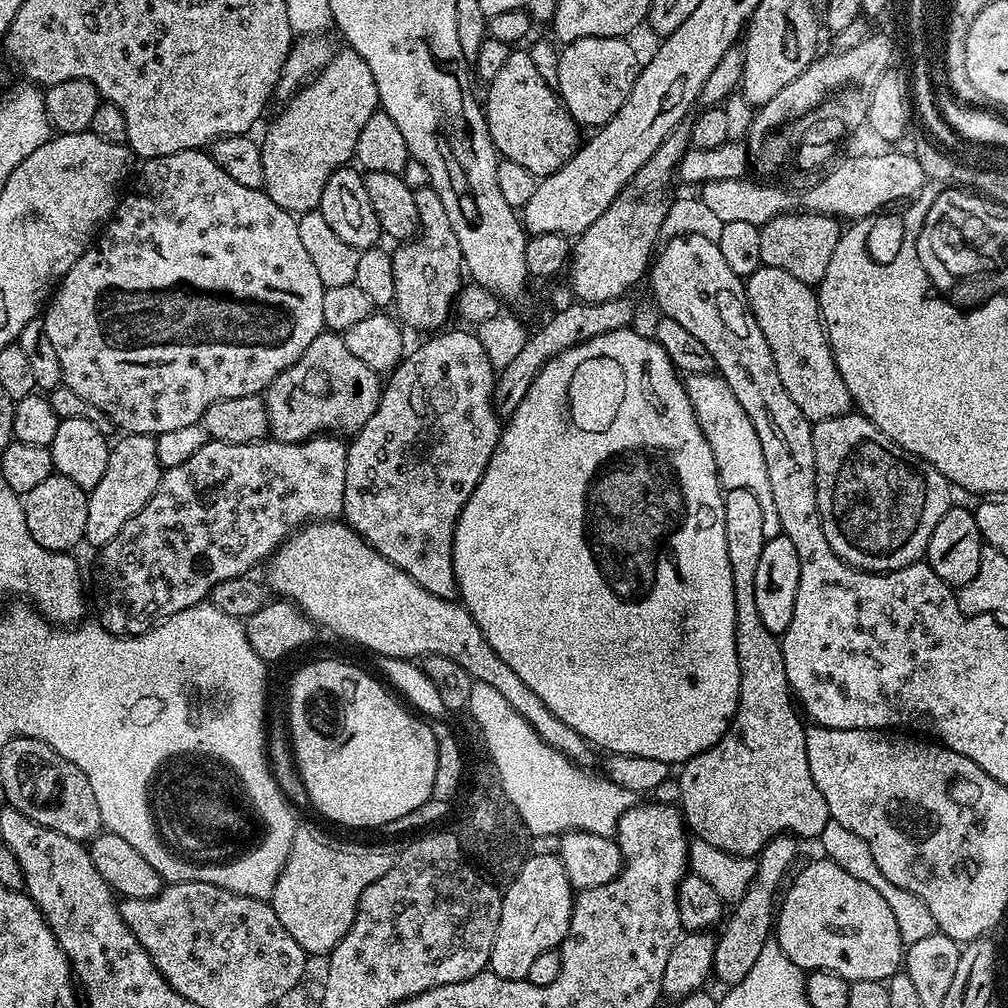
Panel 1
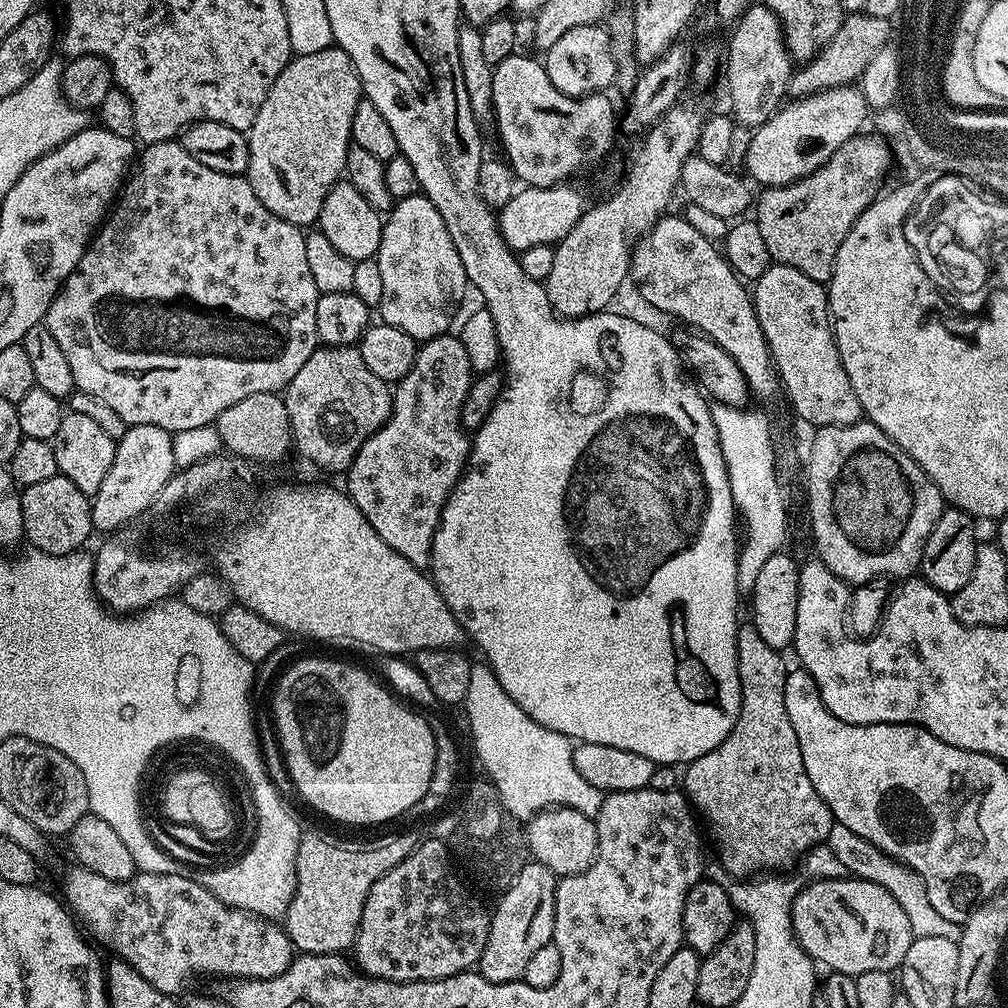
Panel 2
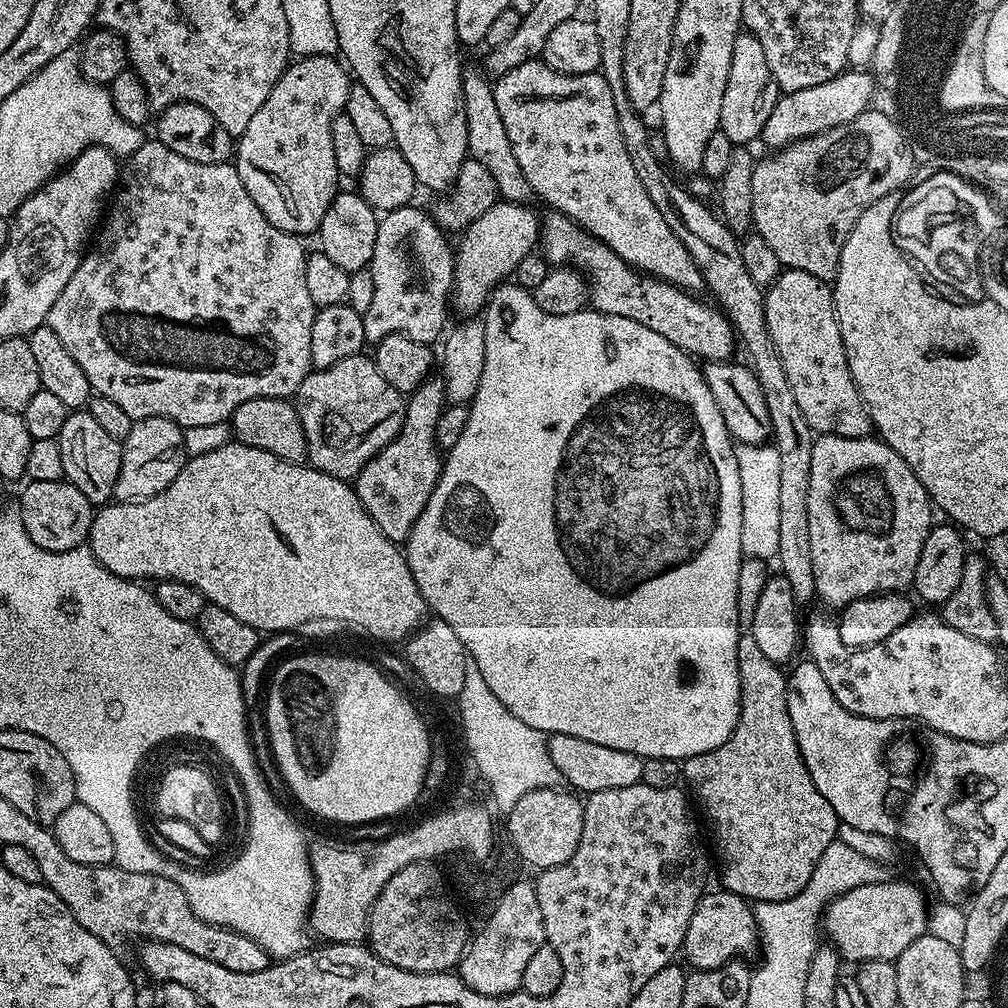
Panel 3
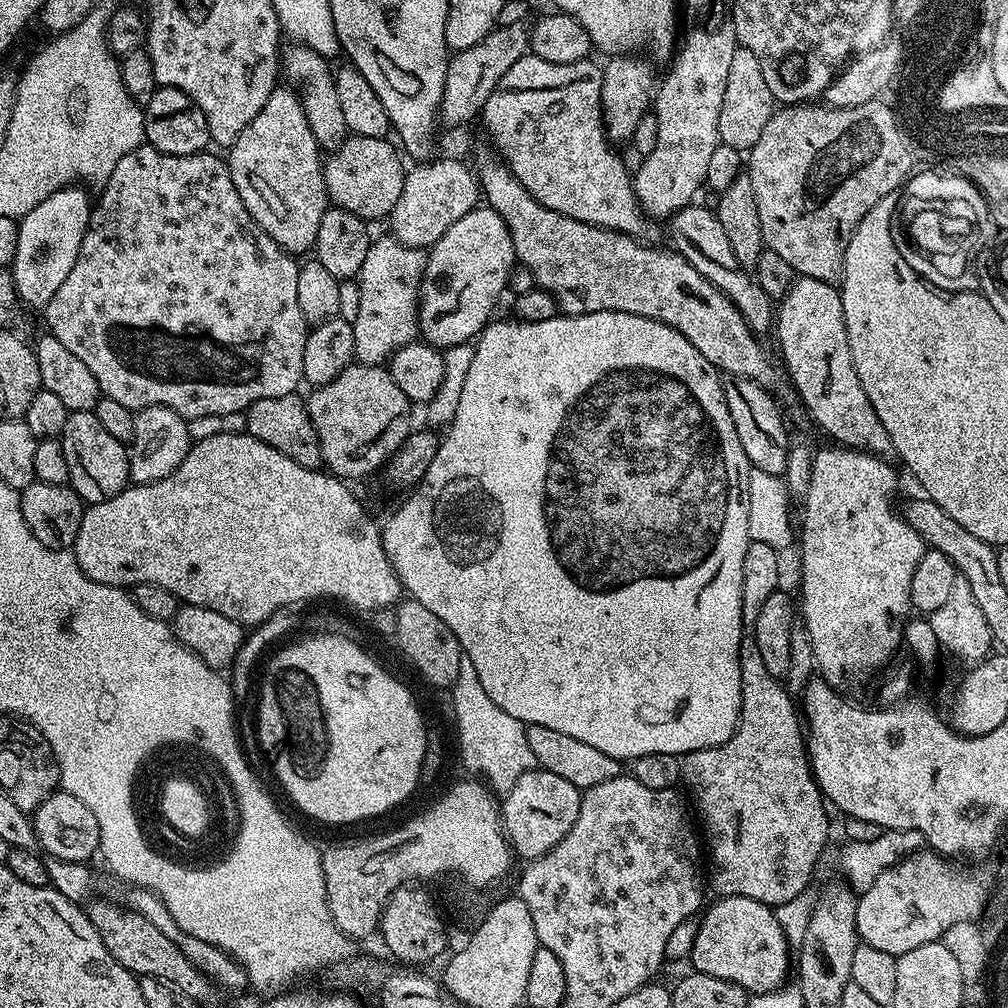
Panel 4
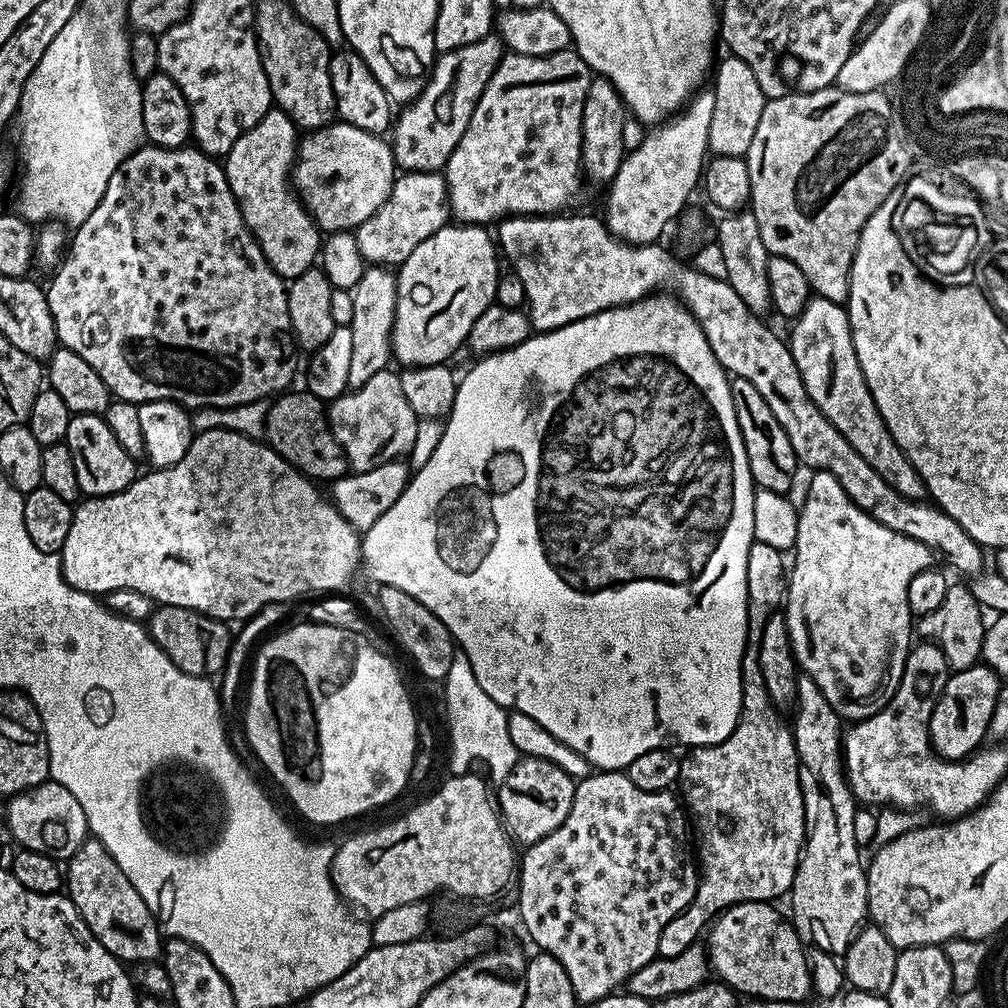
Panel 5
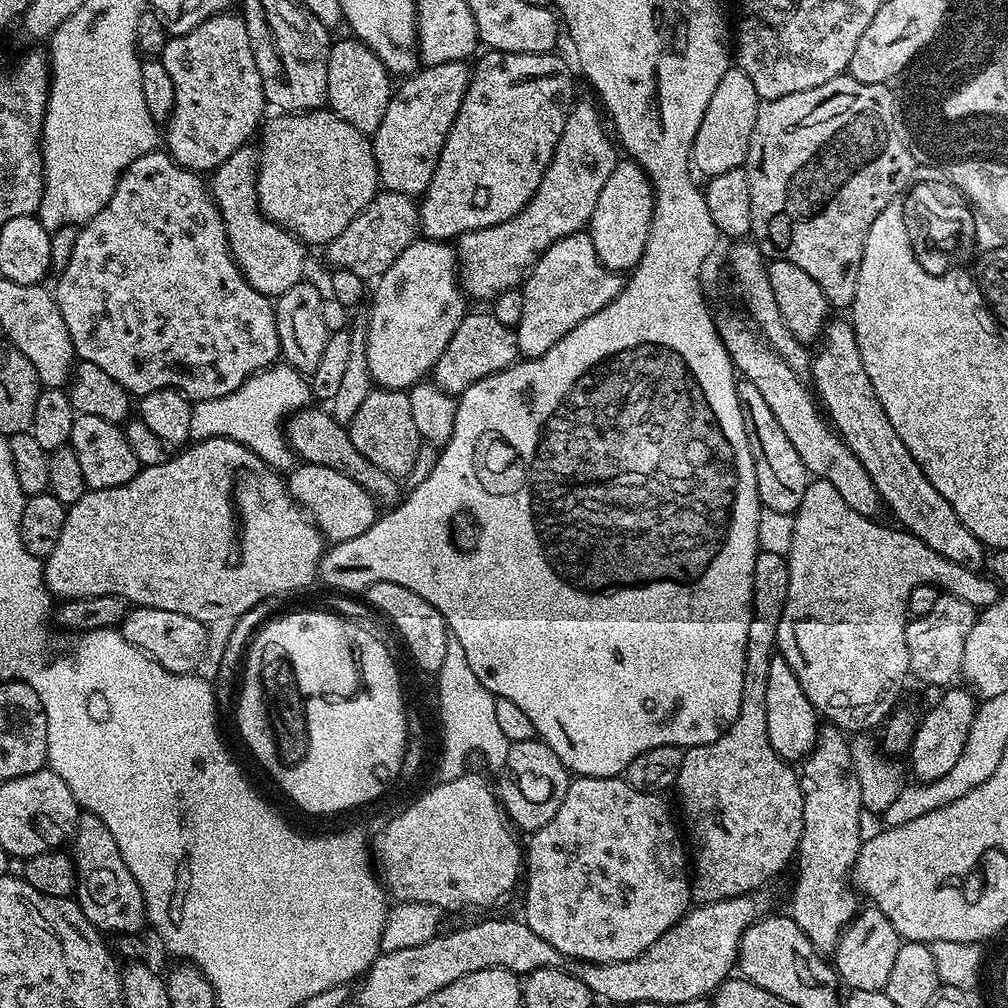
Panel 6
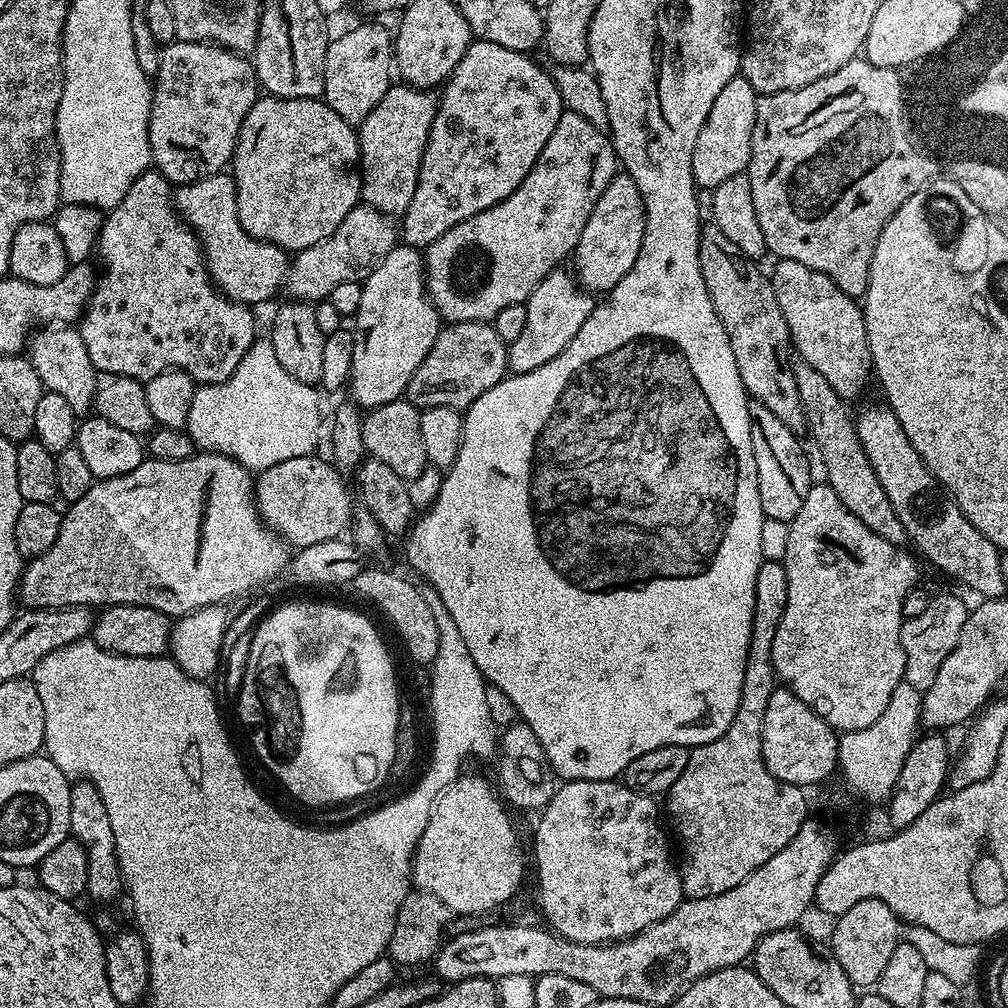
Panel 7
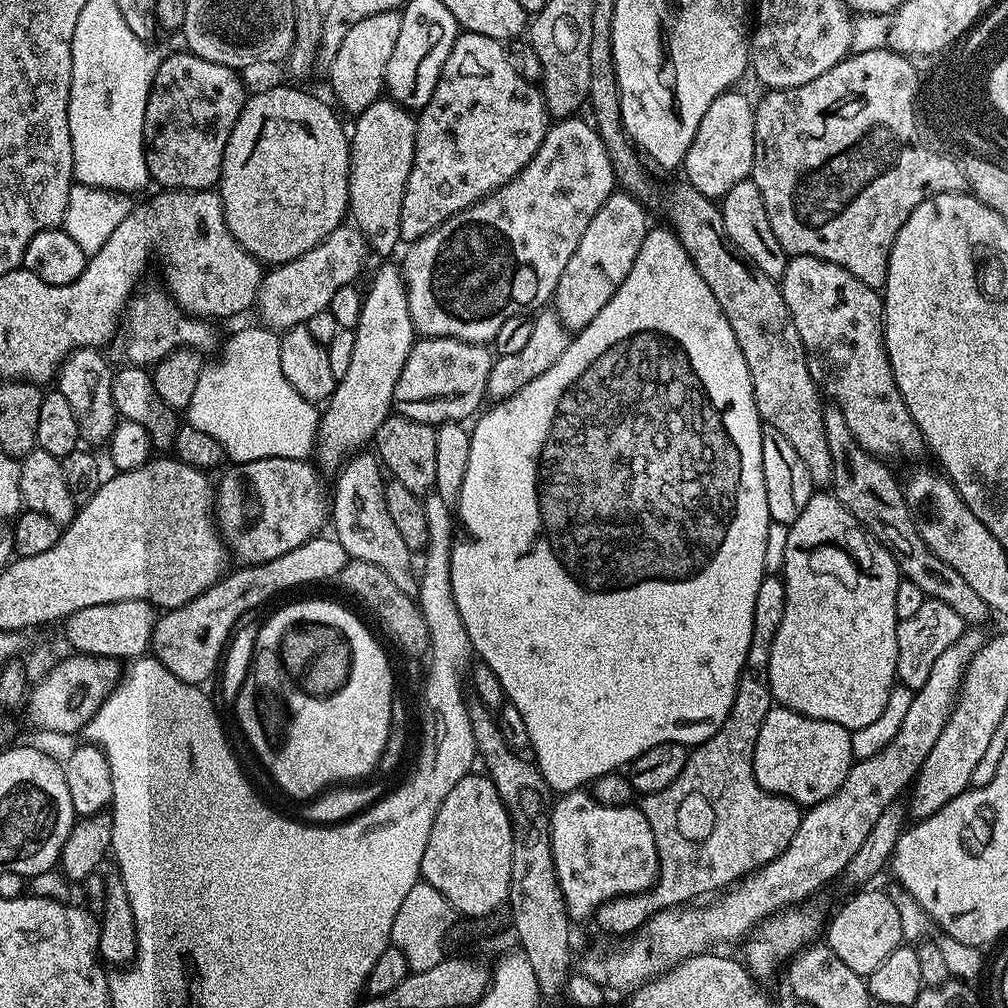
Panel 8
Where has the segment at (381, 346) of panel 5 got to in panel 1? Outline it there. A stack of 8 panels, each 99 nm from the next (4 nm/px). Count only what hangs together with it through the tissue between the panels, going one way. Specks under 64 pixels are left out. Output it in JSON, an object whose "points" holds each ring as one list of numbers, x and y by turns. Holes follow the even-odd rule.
{"points":[[431,186,415,189,414,206,418,208,419,229,412,239,403,241,397,247,400,249,392,252,394,312,405,329,417,328,428,334,443,329,448,315,453,315,462,289,460,272,462,276,464,259,458,246,458,234,454,234,454,226,450,226,450,217,436,191]]}

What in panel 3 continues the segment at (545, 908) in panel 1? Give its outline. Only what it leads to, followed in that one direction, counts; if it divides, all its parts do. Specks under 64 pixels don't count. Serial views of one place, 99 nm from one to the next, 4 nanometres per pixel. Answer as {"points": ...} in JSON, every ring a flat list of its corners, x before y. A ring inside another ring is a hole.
{"points":[[520,879,504,891,496,902,484,927,471,937,468,951,460,959,458,975,478,994,505,996,511,992,521,991,520,983,526,965,538,946,546,943,542,909,538,906,538,894,535,883]]}

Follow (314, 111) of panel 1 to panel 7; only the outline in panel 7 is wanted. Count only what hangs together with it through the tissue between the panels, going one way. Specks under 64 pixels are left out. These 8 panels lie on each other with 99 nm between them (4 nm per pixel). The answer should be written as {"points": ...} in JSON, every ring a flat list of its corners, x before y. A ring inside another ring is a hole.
{"points":[[221,174,219,176,207,176,201,180,195,180,192,184,181,184,175,189,174,203,176,211,179,212,181,220,195,232,196,237,204,249,204,262,208,265,208,274,212,283,229,296,234,302,257,306,264,304,276,291,281,291,288,274,290,263,289,253,276,244,267,244,265,240,256,240,238,222,238,202,236,201,236,182,231,175]]}

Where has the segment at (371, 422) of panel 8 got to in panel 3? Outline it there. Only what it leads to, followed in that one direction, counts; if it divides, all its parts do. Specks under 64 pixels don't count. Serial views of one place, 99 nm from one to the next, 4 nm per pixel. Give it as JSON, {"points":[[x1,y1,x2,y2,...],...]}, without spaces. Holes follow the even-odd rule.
{"points":[[500,200,482,218,463,229,460,245,454,248,454,274,450,304,464,318,472,318,487,305,493,288,505,283,515,273,518,262,539,245,541,217,524,202]]}

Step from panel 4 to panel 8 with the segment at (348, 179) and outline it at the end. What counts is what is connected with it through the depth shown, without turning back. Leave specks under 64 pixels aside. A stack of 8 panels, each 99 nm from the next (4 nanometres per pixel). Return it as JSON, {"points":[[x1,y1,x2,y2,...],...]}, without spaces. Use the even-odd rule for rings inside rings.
{"points":[[268,88,265,92,254,93,253,96,251,93,245,99,242,110,234,122,234,130,230,130,230,138,226,142,218,181,220,204,224,208,226,226,230,230,230,234,234,234,237,242,265,265,285,264,302,254,306,254,306,250,314,250,314,246,322,243,335,228,341,227,349,215,348,167,350,166,350,154,352,153,350,136,346,128,340,125,339,118,336,117,337,109,331,103,329,104,324,100,319,100,316,96,311,96,308,92,303,92,300,88]]}

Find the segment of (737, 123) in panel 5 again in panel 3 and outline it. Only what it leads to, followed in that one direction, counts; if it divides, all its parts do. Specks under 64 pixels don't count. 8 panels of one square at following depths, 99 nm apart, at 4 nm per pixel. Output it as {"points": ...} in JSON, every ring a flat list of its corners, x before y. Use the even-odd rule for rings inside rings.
{"points":[[741,34,734,42,734,54,730,57,730,78,726,78,726,94,722,97,722,118,719,131,730,138,733,146,748,146,760,140,760,131,766,126,766,118,774,111,782,93,778,82,774,82,774,74,770,74,770,65,766,62,766,53,762,50,762,42,750,34]]}

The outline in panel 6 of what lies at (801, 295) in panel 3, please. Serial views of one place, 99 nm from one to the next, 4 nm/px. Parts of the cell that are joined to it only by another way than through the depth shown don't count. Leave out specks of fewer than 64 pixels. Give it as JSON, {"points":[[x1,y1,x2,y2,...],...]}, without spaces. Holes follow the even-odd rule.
{"points":[[847,319,834,320,825,327,818,341,820,349,815,349,810,373,811,387,827,419,846,446,854,450,858,462,866,466,881,501,887,511,889,508,896,515,895,523,903,531,926,542,926,546,942,554,942,558,950,558,950,562,958,562,964,568,979,569,986,560,985,545,966,530,954,506,938,494,922,474,918,462,914,462,910,450,902,446,902,438,898,438,894,426,890,426,890,418,886,418,886,410,882,410,882,402,878,402,878,394,874,394,874,386,870,386,870,374,866,374,866,366,862,366,856,331]]}

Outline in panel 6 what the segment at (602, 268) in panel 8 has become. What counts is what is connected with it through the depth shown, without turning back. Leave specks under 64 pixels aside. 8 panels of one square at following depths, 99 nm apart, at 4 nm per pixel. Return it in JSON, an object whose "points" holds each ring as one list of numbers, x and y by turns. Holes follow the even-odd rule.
{"points":[[631,158,617,159,606,186,602,186,602,194,598,194,598,206,594,206,592,221,586,229,598,258,611,272,624,274,640,263,650,234,653,207,652,181,643,168]]}

